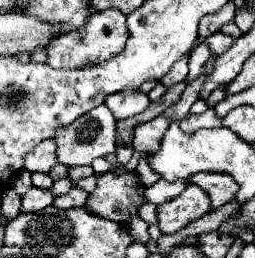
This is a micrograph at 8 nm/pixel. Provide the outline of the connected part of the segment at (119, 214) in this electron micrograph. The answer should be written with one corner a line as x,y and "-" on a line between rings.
109,171
99,175
97,187
89,193
85,209
109,221
123,223
143,205
143,183
135,171

